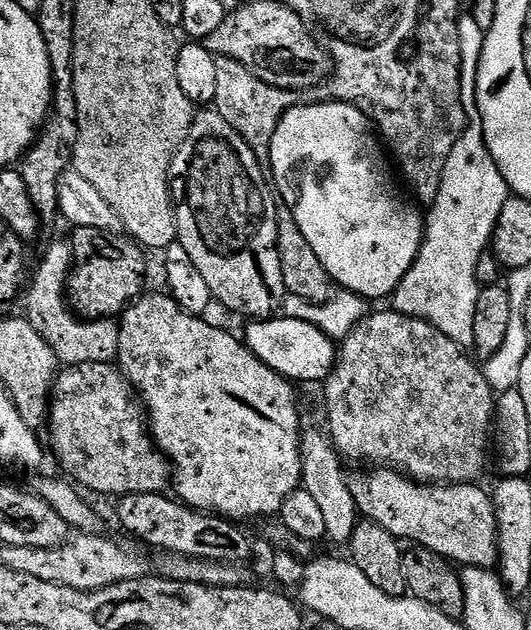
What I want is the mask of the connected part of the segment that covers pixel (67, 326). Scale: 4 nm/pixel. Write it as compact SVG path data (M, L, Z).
M55 241L47 249L35 278L30 278L27 297L35 301L31 305L31 317L29 324L35 328L37 335L55 352L56 358L64 366L78 367L81 365L102 365L114 362L119 354L119 325L114 320L84 321L70 312L58 309L55 305L42 305L39 301L64 300L67 291L67 277L73 268L73 249L70 244L63 241Z

